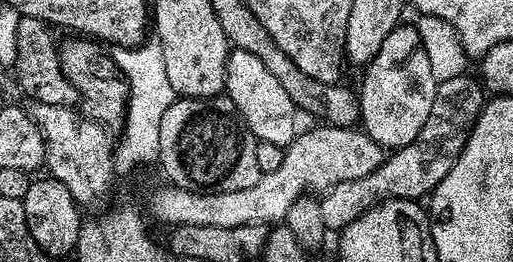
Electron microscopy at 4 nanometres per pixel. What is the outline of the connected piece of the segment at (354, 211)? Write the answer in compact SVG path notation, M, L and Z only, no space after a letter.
M464 73L438 82L431 112L423 128L410 145L392 152L379 168L363 179L340 181L320 198L320 211L326 230L340 231L361 213L384 200L420 200L432 194L434 187L458 161L474 129L485 102L485 91L475 78Z

